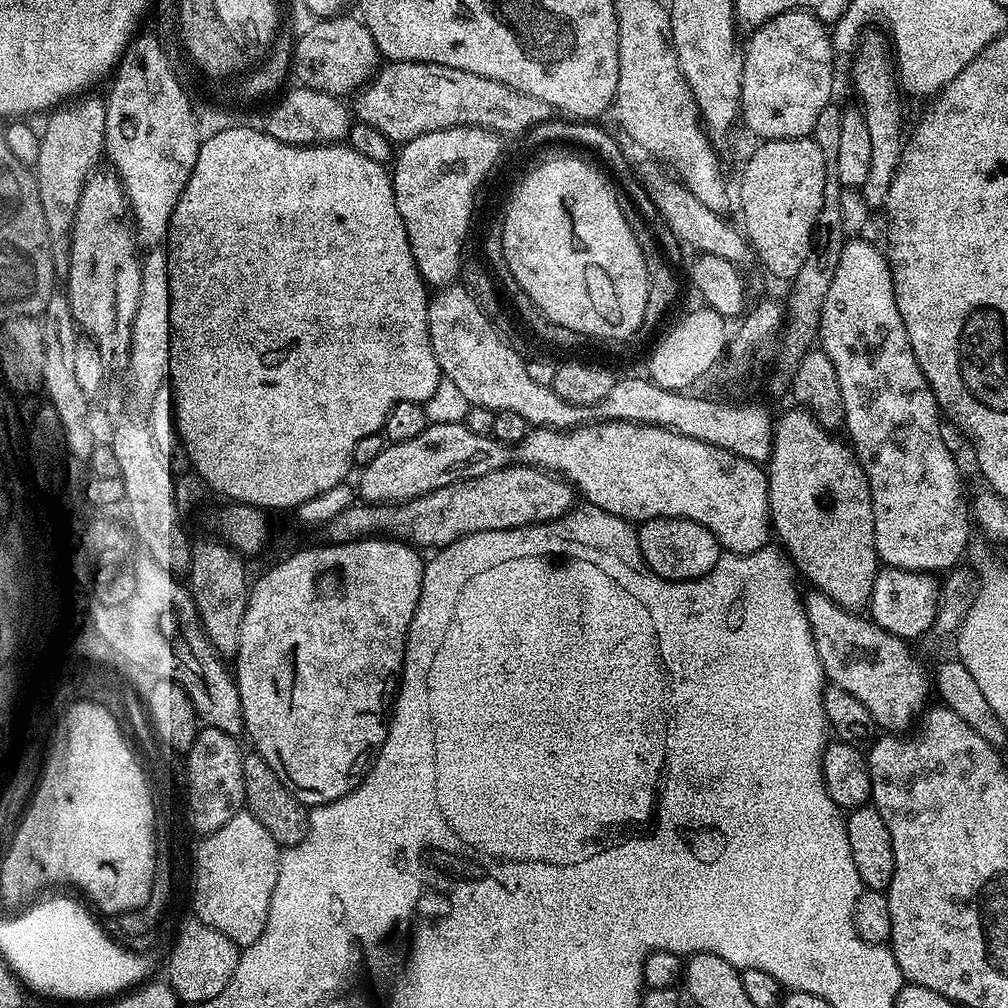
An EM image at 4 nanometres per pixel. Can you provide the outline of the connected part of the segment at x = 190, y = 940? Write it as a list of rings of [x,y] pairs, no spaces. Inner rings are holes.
[[[189,919],[190,922],[176,936],[176,945],[168,956],[168,977],[173,994],[181,1005],[198,1006],[210,998],[218,998],[222,990],[234,978],[234,970],[240,961],[241,949],[236,947],[226,934],[218,934],[201,920]]]

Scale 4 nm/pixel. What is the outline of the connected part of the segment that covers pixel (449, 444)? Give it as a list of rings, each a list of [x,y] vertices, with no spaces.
[[[429,423],[427,428],[422,430],[416,438],[409,441],[398,441],[389,443],[374,458],[374,462],[363,465],[364,472],[358,479],[358,492],[365,501],[368,502],[403,502],[415,500],[418,496],[429,496],[434,490],[439,488],[451,488],[459,480],[474,480],[476,477],[493,472],[505,467],[504,448],[498,441],[492,440],[491,435],[483,436],[474,434],[468,428],[467,423],[438,424]]]

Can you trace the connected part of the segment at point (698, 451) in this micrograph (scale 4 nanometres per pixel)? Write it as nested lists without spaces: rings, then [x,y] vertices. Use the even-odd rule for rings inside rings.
[[[629,420],[588,423],[567,430],[533,427],[520,440],[519,463],[563,478],[579,495],[581,492],[588,499],[585,501],[591,507],[601,508],[629,522],[653,520],[659,516],[681,516],[683,520],[698,522],[714,534],[721,549],[728,554],[745,556],[769,543],[768,473],[757,461],[684,436],[671,428],[631,424]]]

